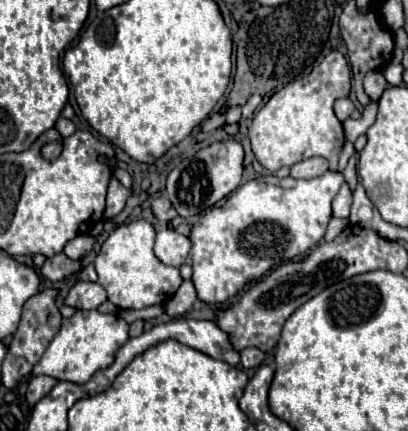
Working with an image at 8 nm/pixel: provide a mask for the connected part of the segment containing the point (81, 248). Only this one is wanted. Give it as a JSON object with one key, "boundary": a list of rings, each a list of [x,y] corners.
{"boundary":[[[81,234],[81,236],[73,238],[73,240],[65,246],[63,252],[65,252],[67,256],[75,258],[75,260],[83,260],[83,256],[87,256],[87,254],[91,252],[93,244],[95,244],[95,238],[93,238],[93,236],[85,236],[85,234]]]}

